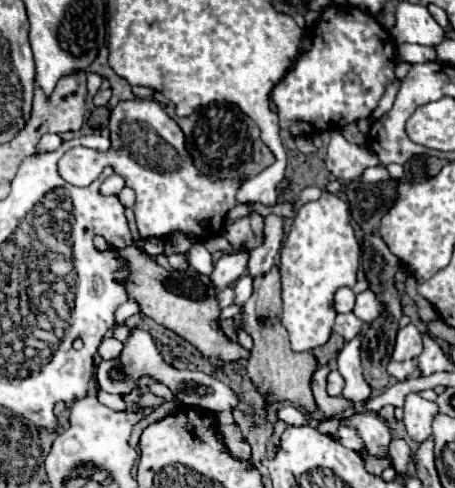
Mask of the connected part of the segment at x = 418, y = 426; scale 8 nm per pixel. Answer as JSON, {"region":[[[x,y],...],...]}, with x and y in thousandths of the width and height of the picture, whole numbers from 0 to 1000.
{"region":[[[912,805],[895,809],[890,818],[890,879],[895,879],[895,891],[916,904],[916,908],[930,908],[938,895],[952,891],[952,879],[947,879],[947,867],[956,859],[956,846],[960,846],[960,830],[952,822],[938,822]]]}

